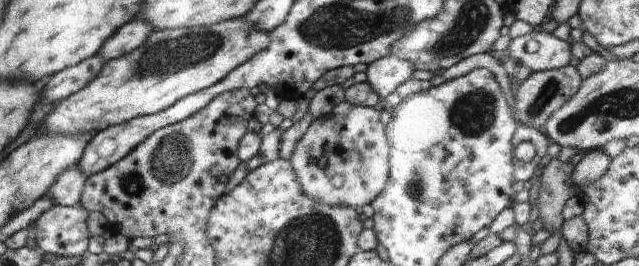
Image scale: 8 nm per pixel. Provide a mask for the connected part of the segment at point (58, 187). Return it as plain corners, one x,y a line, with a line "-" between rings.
78,162
70,165
50,186
48,193
53,203
61,206
73,206
80,203
81,193
90,176
87,171
81,170

